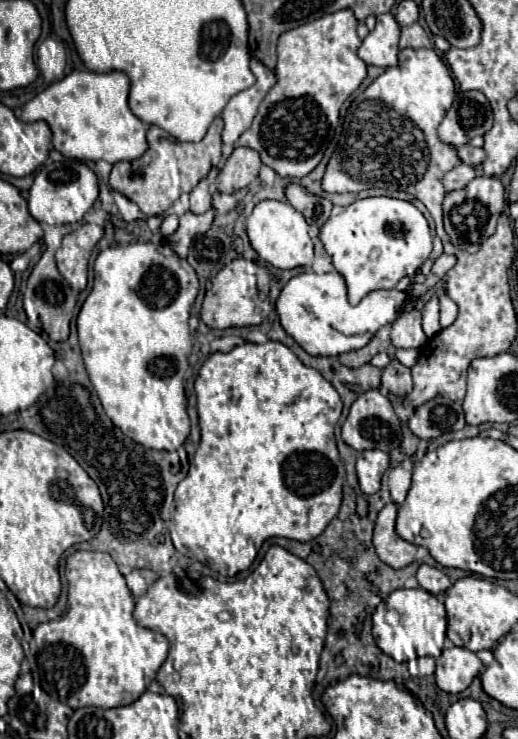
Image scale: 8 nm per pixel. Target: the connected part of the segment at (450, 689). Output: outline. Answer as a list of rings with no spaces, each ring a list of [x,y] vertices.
[[[449,647],[437,659],[435,681],[445,693],[461,693],[481,673],[483,663],[465,647]]]

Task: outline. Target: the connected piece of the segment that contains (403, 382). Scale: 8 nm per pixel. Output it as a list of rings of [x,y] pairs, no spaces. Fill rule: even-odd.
[[[391,359],[391,363],[383,369],[383,377],[381,377],[381,385],[397,395],[397,397],[403,397],[411,391],[413,387],[413,381],[411,381],[411,369],[401,365],[397,359]]]

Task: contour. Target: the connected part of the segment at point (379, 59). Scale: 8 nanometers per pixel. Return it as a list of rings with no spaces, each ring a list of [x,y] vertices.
[[[391,13],[379,15],[375,29],[363,39],[359,47],[359,57],[367,65],[393,67],[399,53],[399,31],[401,27]]]

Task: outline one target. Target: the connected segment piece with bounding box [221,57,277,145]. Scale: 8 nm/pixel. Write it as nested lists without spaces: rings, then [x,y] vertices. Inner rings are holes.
[[[251,57],[251,71],[257,77],[255,85],[233,95],[221,113],[221,117],[225,121],[225,129],[223,129],[225,145],[235,145],[239,135],[251,127],[251,121],[257,113],[259,103],[263,101],[267,91],[277,81],[275,71],[269,67],[263,67],[263,63],[259,63],[259,59],[255,59],[255,57]]]

